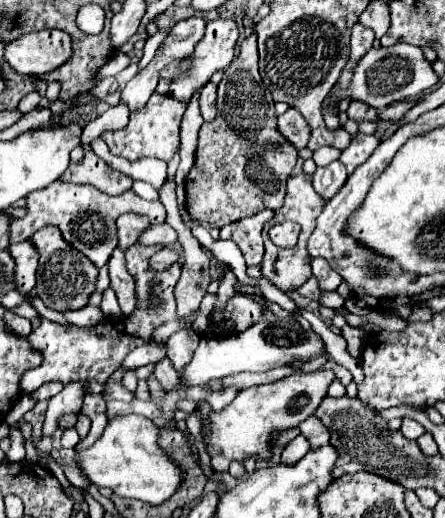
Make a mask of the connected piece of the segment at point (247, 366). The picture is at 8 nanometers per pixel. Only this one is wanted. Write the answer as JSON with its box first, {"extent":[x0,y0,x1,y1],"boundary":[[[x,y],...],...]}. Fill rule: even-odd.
{"extent":[176,312,324,390],"boundary":[[[264,312],[260,322],[240,334],[232,334],[228,338],[202,338],[192,360],[178,376],[176,390],[190,386],[210,386],[212,390],[218,390],[222,388],[222,378],[226,376],[234,376],[238,372],[266,372],[278,366],[286,366],[296,358],[310,362],[322,356],[322,350],[324,342],[314,330],[304,330],[294,320],[278,320],[270,312]]]}

